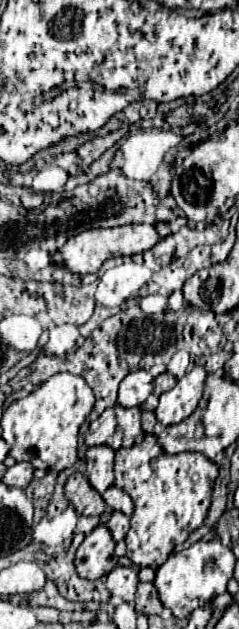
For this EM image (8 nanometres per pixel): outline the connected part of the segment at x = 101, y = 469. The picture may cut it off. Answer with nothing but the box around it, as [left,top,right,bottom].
[87,445,113,493]

